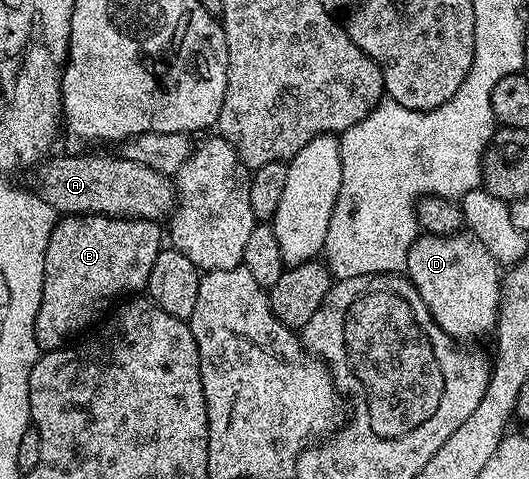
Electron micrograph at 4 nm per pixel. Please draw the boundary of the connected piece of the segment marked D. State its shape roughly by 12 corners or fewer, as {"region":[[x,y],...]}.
{"region":[[472,232],[422,233],[404,273],[465,342],[494,333],[503,278]]}

